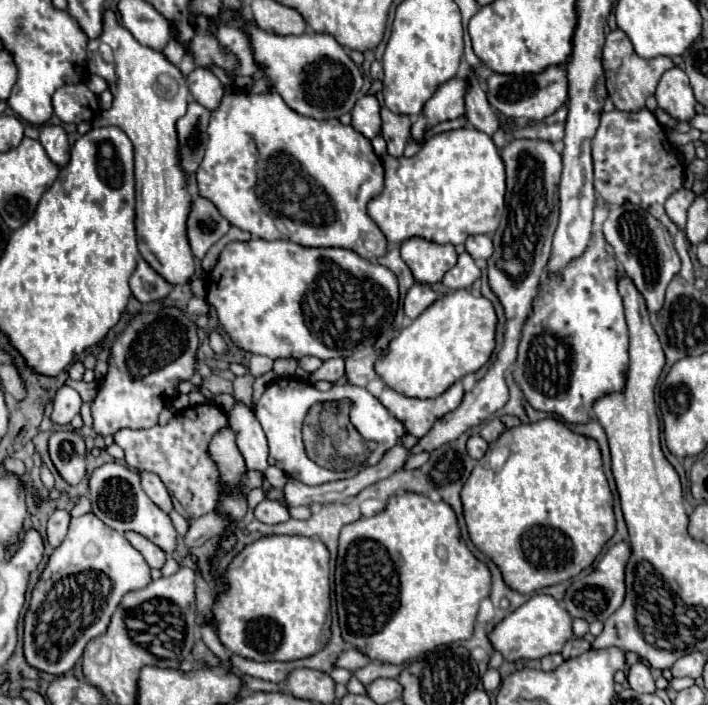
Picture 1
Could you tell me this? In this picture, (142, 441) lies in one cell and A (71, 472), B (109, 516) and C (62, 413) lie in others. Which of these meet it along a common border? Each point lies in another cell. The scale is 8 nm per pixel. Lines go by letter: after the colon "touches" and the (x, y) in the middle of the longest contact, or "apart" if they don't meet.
A: apart
B: touches (130, 467)
C: apart

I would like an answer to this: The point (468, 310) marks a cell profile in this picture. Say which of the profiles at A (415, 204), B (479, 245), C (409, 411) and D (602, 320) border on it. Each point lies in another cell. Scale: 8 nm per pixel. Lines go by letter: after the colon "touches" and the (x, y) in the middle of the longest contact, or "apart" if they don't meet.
A: apart
B: apart
C: touches (418, 397)
D: apart

